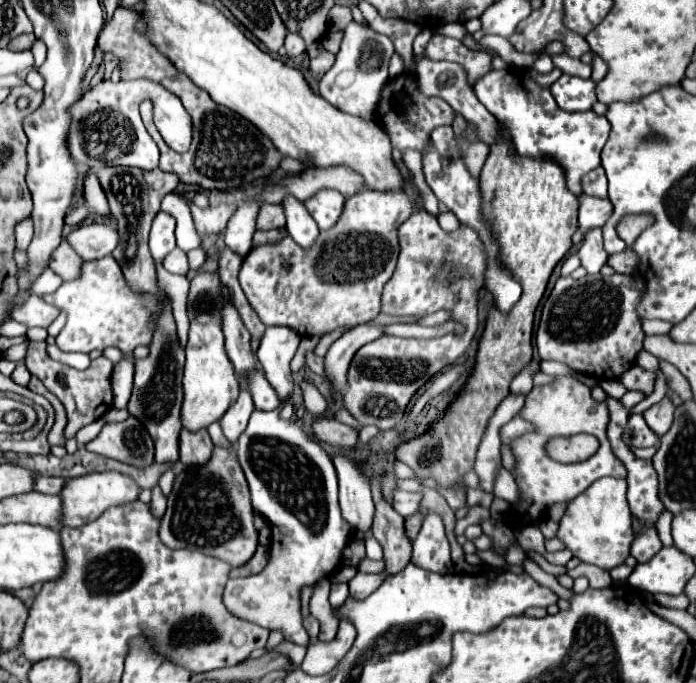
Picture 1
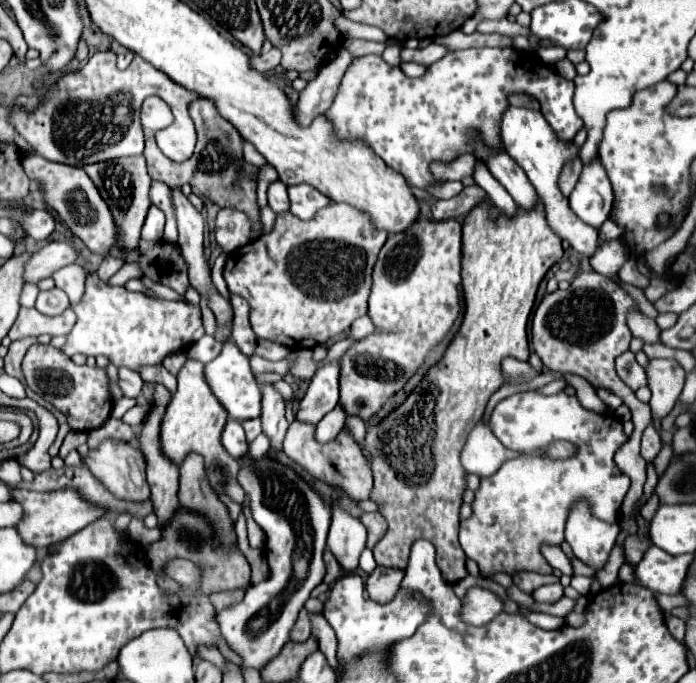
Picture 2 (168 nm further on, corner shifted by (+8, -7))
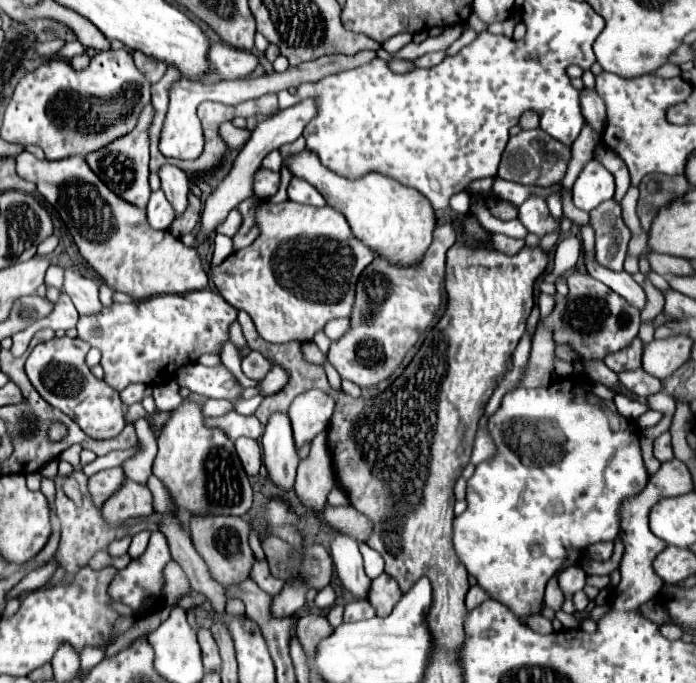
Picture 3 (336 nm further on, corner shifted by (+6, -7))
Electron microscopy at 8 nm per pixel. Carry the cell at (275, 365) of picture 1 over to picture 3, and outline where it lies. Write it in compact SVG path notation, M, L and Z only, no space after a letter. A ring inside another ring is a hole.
M276 412L270 416L268 424L264 426L262 454L272 482L290 490L294 486L296 466L300 460L296 454L296 444L288 414Z

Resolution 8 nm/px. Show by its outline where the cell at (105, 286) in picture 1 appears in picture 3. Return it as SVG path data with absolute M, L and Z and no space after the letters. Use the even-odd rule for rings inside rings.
M198 290L190 294L166 294L132 304L112 302L102 312L80 316L78 338L102 352L104 380L114 390L124 390L130 382L158 386L176 376L178 368L196 362L204 352L220 352L222 342L228 340L228 326L236 320L238 310L212 290Z

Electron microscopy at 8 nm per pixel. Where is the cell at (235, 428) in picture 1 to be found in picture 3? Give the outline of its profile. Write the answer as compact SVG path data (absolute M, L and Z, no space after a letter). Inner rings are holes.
M238 438L236 442L236 452L238 452L238 456L240 456L240 460L242 460L242 466L244 466L244 470L250 474L250 476L254 476L256 472L258 472L258 468L260 468L260 446L258 446L258 442L256 440L252 440L252 438Z

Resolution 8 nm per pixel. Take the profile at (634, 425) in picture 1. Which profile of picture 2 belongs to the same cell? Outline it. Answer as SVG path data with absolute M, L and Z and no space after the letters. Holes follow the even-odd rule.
M648 426L648 428L644 430L644 436L642 436L642 456L644 456L648 462L652 462L652 460L658 456L660 450L662 450L662 440L660 440L658 432L656 432L652 426Z

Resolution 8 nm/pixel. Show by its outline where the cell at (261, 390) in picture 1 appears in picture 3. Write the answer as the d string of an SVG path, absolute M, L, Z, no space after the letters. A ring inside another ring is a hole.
M186 364L178 370L176 374L178 386L188 388L194 394L202 394L206 398L218 398L218 400L228 400L234 406L234 412L252 416L260 402L264 400L262 396L256 398L242 398L242 386L238 378L224 366L202 366L202 364Z

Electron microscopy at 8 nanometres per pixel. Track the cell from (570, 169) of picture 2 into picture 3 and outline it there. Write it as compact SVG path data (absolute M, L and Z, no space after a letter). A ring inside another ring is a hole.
M542 128L524 130L524 132L510 138L510 142L502 154L498 176L504 180L518 182L518 184L550 188L550 186L560 184L564 180L570 158L572 158L572 148L554 140L552 136L548 136Z

